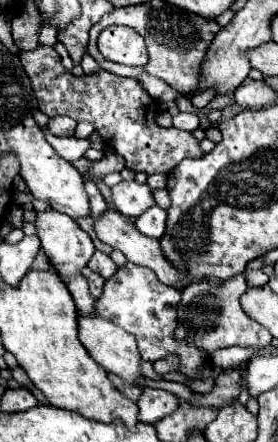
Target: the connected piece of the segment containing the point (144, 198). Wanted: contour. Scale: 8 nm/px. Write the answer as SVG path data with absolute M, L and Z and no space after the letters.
M121 182L117 186L111 188L113 194L113 204L115 208L129 218L137 218L141 216L141 212L145 212L145 208L151 208L155 204L153 192L147 184L139 184L139 182Z

